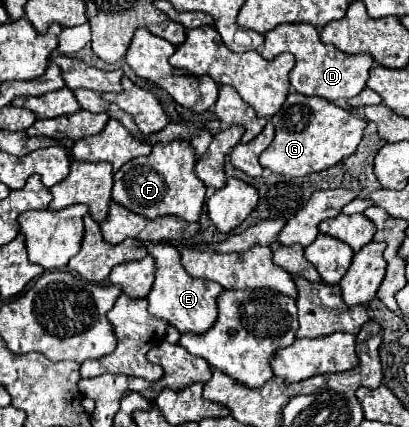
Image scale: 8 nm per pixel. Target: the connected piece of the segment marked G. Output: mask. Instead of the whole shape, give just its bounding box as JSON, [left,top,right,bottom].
[259,93,367,177]

